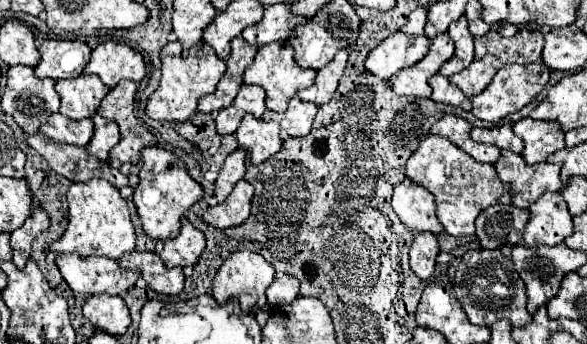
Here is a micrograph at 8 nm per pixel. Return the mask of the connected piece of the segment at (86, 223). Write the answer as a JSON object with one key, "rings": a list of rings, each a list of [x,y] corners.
{"rings":[[[92,179],[88,183],[72,183],[68,189],[68,205],[70,205],[70,223],[64,235],[50,245],[54,253],[76,253],[76,255],[104,255],[110,259],[118,259],[124,253],[134,251],[136,247],[136,231],[130,219],[130,211],[120,191],[104,179]]]}

